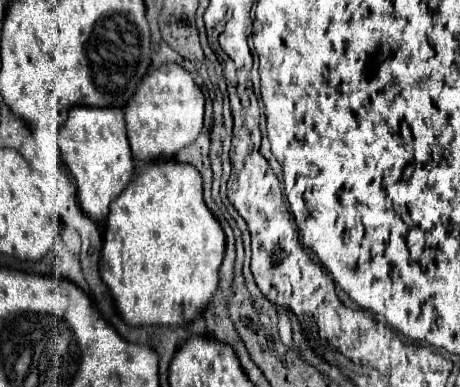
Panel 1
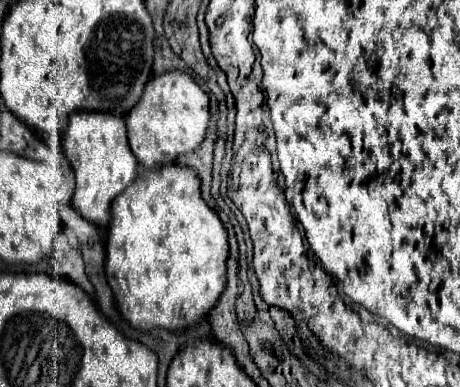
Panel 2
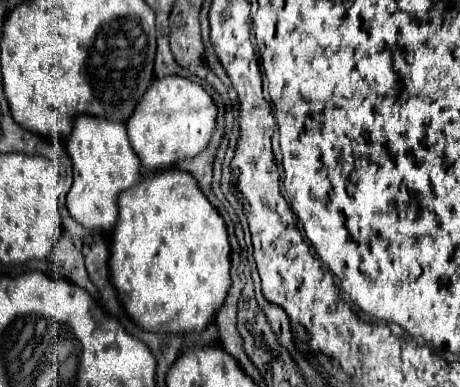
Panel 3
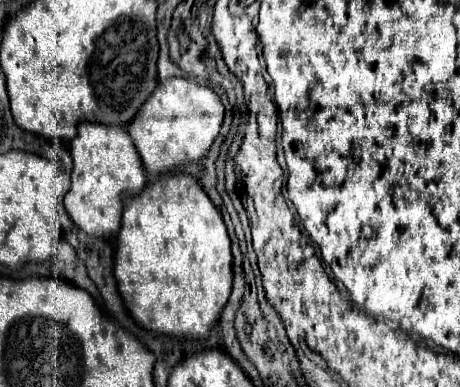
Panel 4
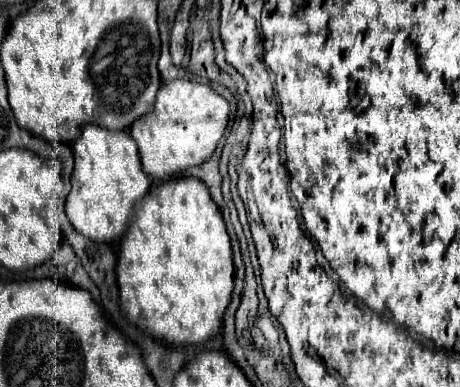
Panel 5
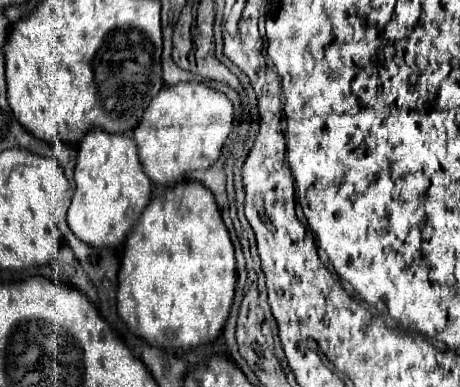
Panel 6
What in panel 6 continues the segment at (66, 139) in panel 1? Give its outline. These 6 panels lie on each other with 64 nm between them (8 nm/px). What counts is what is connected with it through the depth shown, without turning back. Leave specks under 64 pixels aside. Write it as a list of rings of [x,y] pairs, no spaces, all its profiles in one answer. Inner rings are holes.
[[[102,128],[88,130],[78,144],[74,182],[76,190],[68,208],[72,232],[96,248],[122,246],[152,194],[152,182],[142,170],[136,142],[128,134],[108,134]]]

